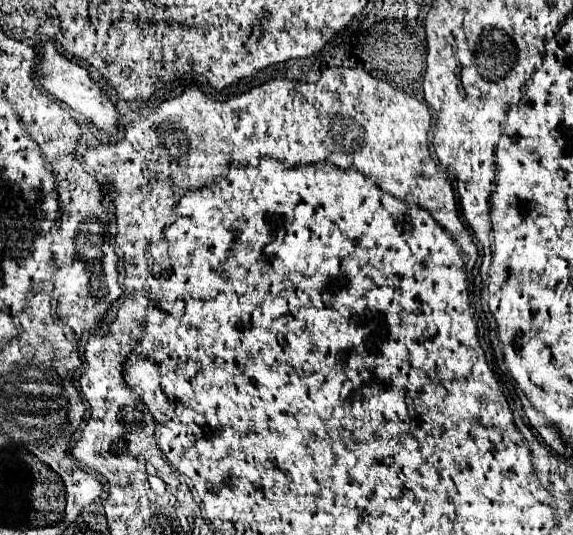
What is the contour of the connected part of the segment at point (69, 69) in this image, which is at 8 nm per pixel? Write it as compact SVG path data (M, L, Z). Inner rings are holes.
M51 42L45 44L41 72L39 72L39 82L59 102L63 102L69 108L81 112L87 120L93 120L93 124L97 128L105 130L107 134L115 134L117 132L117 110L115 110L115 104L111 102L111 98L107 96L107 92L91 78L91 74L83 66L79 66L77 62L71 62L63 54L59 54L57 48Z

